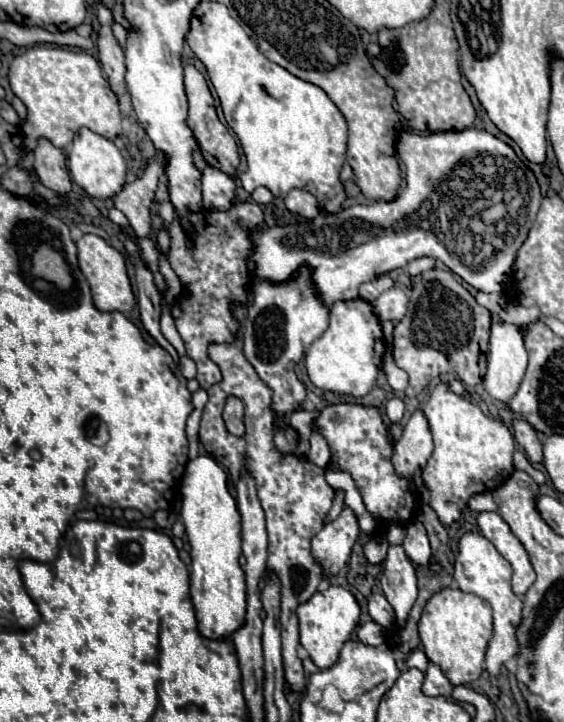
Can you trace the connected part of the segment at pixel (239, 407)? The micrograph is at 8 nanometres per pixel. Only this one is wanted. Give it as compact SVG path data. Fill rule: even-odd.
M229 396L223 408L223 420L227 430L233 436L243 436L245 434L245 424L243 424L243 402L235 396Z

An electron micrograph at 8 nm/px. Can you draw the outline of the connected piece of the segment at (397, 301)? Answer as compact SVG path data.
M393 286L391 290L383 292L383 294L373 302L373 306L375 306L375 314L379 314L381 320L399 322L399 320L405 316L405 312L407 312L407 302L409 302L407 294L405 294L401 288Z

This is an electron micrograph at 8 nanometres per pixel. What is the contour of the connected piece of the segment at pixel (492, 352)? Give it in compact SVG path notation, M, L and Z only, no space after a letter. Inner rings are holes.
M493 324L487 352L487 372L483 378L485 390L499 402L509 402L527 368L527 352L523 334L517 326Z

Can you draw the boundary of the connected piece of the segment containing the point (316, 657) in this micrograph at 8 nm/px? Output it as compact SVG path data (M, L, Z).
M329 586L325 592L315 592L311 600L307 600L297 608L301 646L309 652L311 660L319 668L331 668L337 662L343 644L349 640L351 632L359 624L359 616L361 608L355 596L341 586Z

